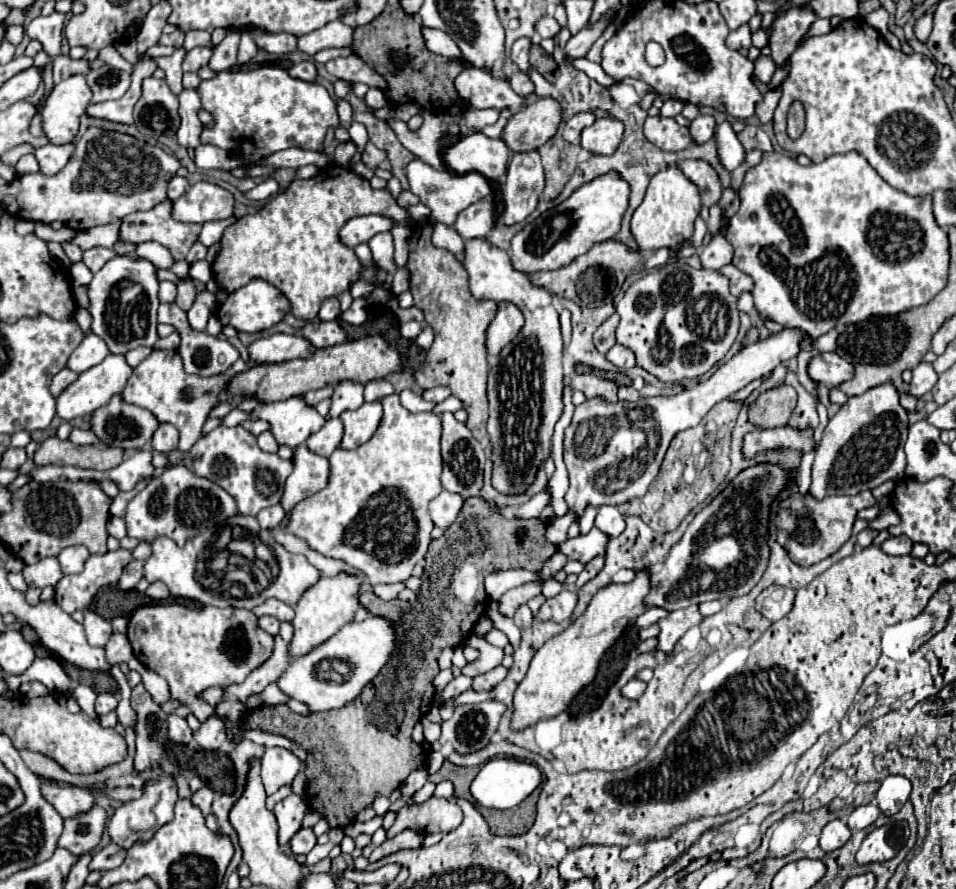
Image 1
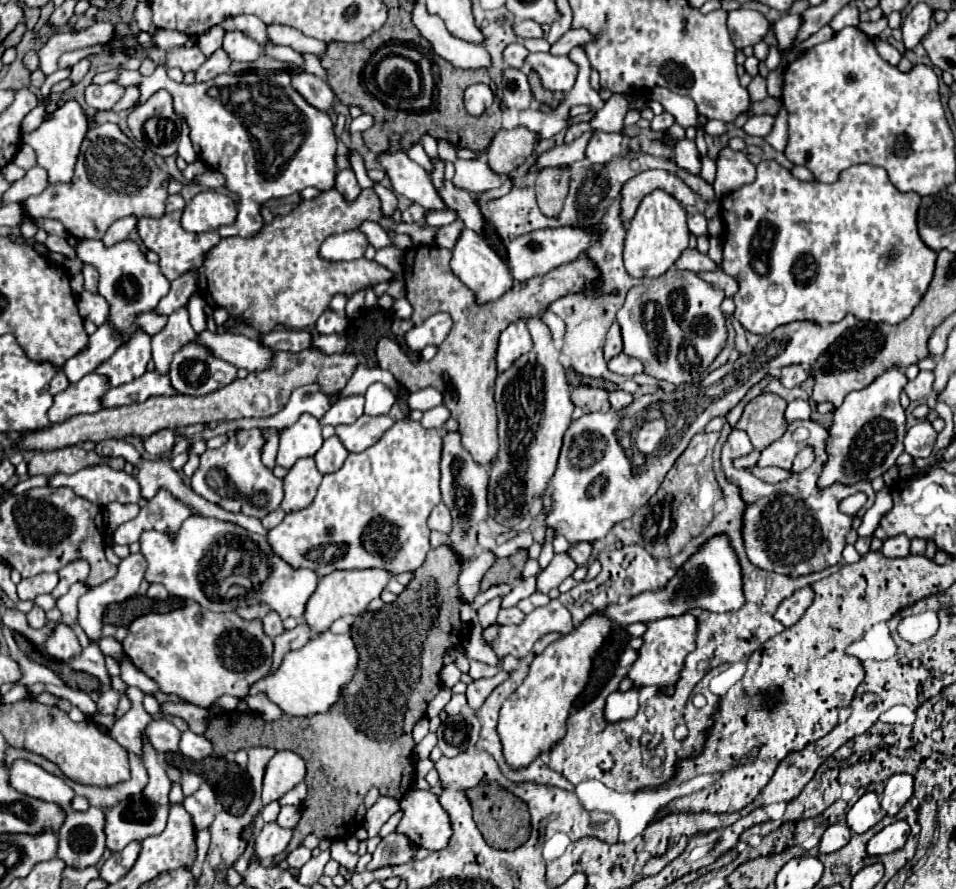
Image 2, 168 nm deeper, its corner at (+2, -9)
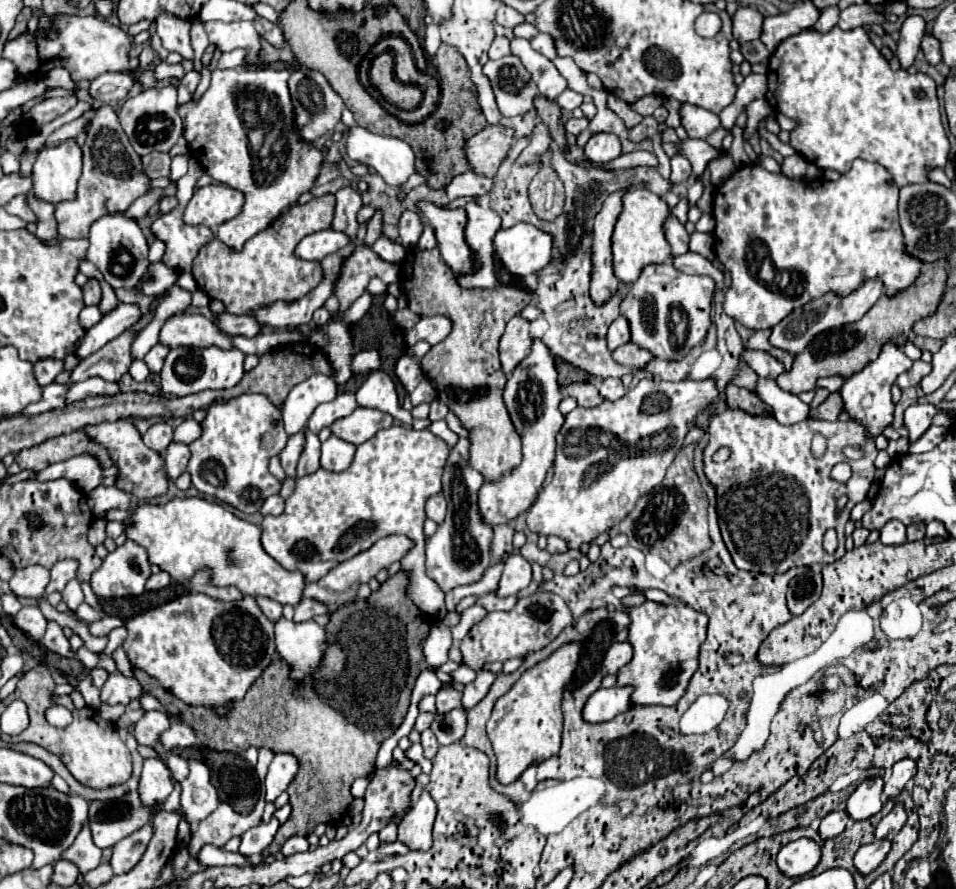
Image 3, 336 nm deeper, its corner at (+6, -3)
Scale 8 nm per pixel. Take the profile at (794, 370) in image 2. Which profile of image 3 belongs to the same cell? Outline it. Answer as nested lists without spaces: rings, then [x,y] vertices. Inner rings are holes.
[[[744,349],[742,361],[748,363],[758,373],[758,377],[764,377],[764,379],[776,379],[778,375],[782,375],[786,371],[784,365],[782,365],[782,361],[778,361],[776,357],[772,357],[766,351]]]

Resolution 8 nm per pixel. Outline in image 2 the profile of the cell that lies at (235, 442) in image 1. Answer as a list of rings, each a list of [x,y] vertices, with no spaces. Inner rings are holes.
[[[240,429],[220,449],[202,453],[200,467],[192,477],[194,493],[208,499],[210,503],[224,507],[230,513],[244,513],[258,519],[266,517],[272,509],[278,509],[284,499],[282,479],[274,477],[274,473],[262,465],[260,461],[262,445],[264,445],[262,429],[250,431]]]

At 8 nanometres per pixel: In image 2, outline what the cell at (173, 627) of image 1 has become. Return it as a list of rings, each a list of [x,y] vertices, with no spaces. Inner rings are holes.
[[[198,603],[184,605],[182,609],[174,609],[170,613],[148,613],[134,619],[128,627],[128,635],[122,641],[124,653],[130,661],[150,679],[154,679],[162,693],[176,693],[192,705],[208,709],[218,697],[232,695],[244,699],[250,687],[266,677],[272,667],[272,639],[262,631],[262,621],[252,619],[246,621],[234,611],[214,613]]]

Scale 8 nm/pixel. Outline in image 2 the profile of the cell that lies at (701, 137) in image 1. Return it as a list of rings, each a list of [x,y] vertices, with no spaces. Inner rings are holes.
[[[682,139],[676,143],[676,149],[674,149],[674,161],[680,169],[688,171],[690,175],[698,175],[700,169],[702,169],[702,163],[700,163],[700,153],[696,149],[696,143],[694,141],[688,141],[688,139]]]

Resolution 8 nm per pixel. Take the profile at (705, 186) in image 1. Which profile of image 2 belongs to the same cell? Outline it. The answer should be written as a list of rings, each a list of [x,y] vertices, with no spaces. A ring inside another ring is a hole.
[[[662,169],[644,171],[644,173],[638,173],[636,177],[628,179],[622,185],[622,191],[620,191],[620,197],[622,197],[622,201],[620,201],[620,209],[622,209],[620,211],[620,219],[622,219],[624,227],[634,217],[634,211],[638,209],[642,197],[648,195],[648,193],[652,193],[654,189],[666,191],[668,195],[672,195],[674,199],[678,199],[682,205],[700,203],[698,195],[692,193],[690,187],[686,187],[678,177],[670,175],[668,171],[662,171]]]

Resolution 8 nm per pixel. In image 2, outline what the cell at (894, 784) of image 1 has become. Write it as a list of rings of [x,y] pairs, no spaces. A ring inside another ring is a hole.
[[[896,773],[886,781],[884,793],[882,793],[882,809],[894,817],[902,805],[912,797],[912,785],[914,777],[908,773]]]

